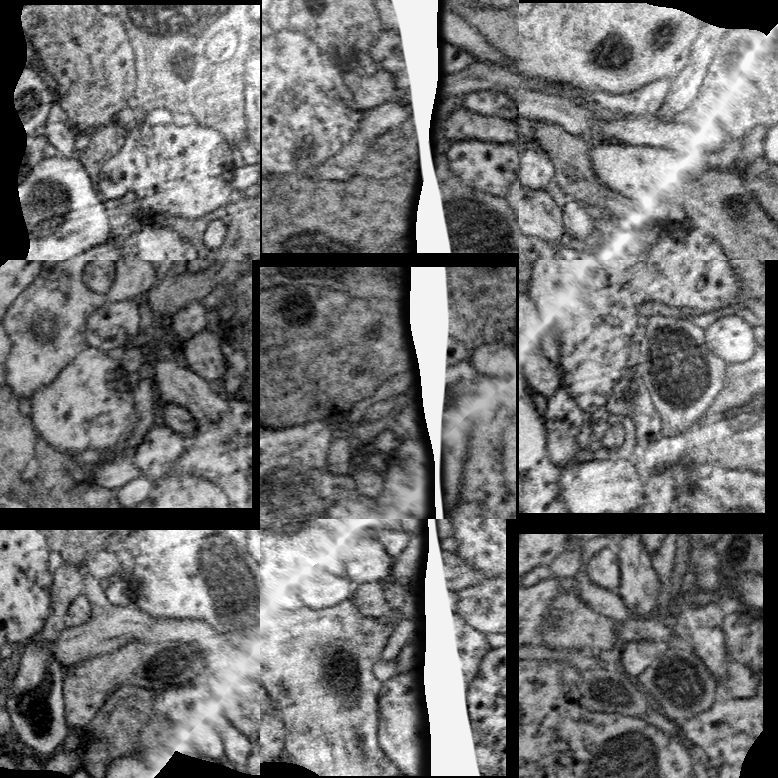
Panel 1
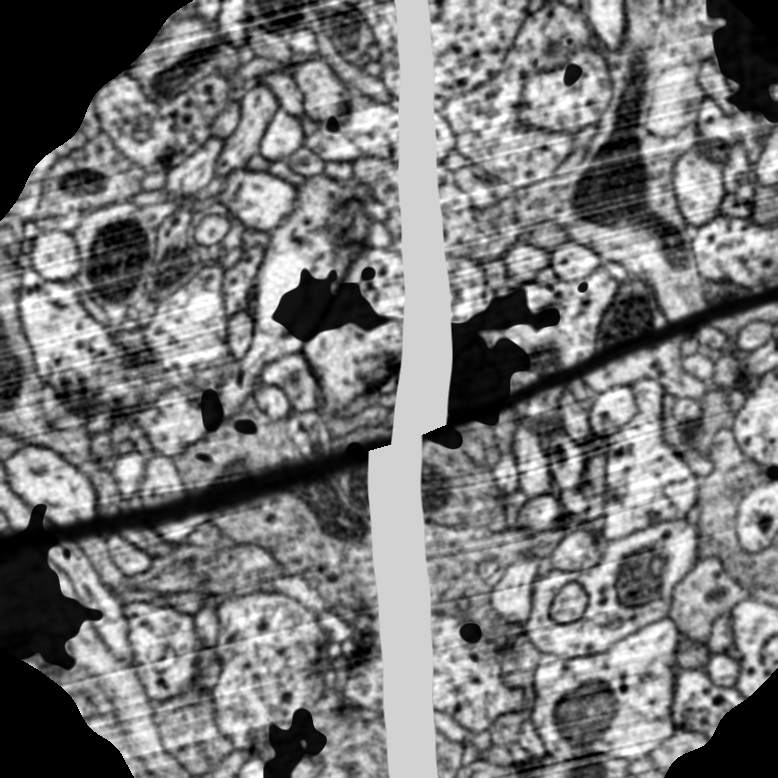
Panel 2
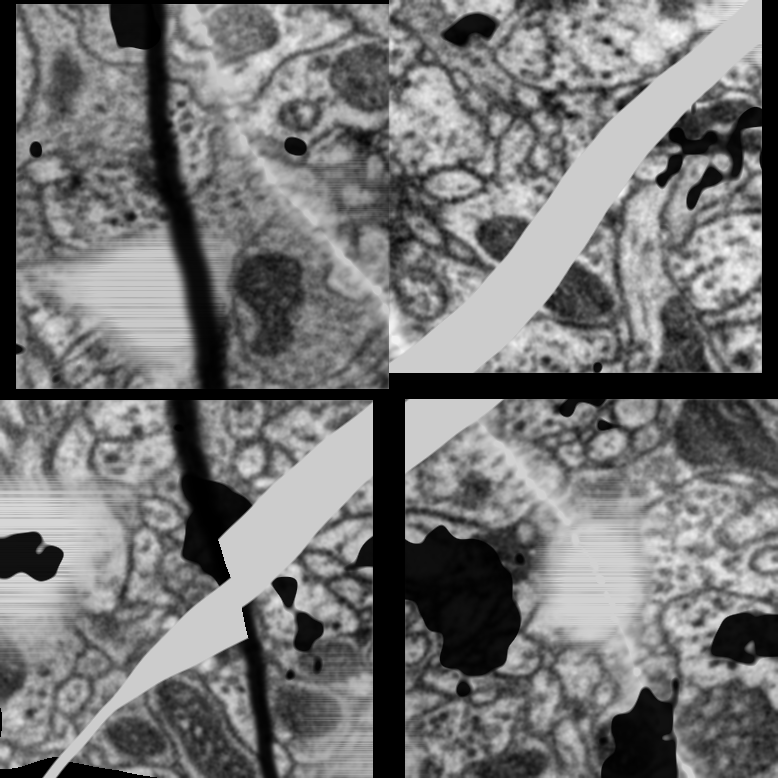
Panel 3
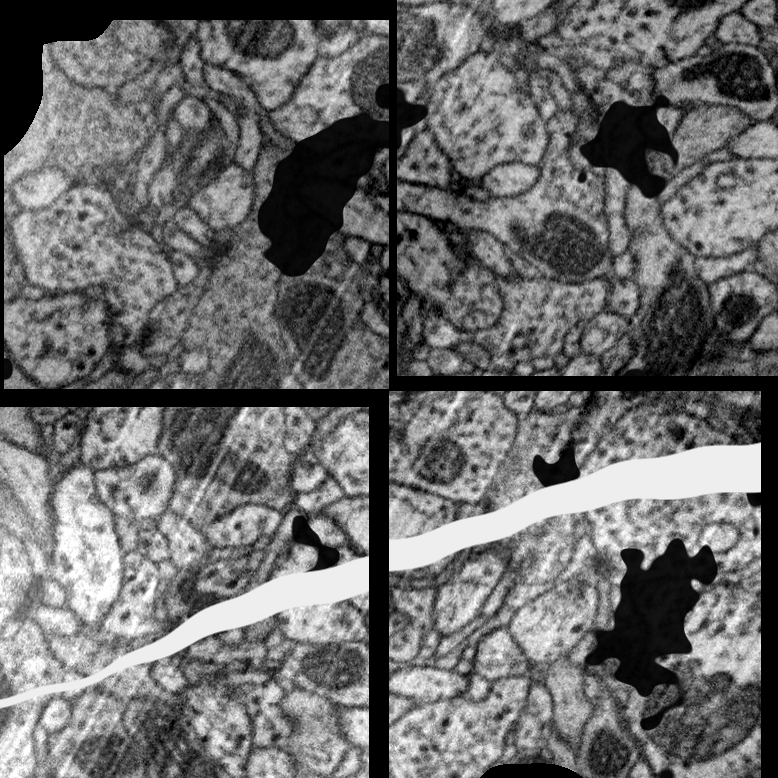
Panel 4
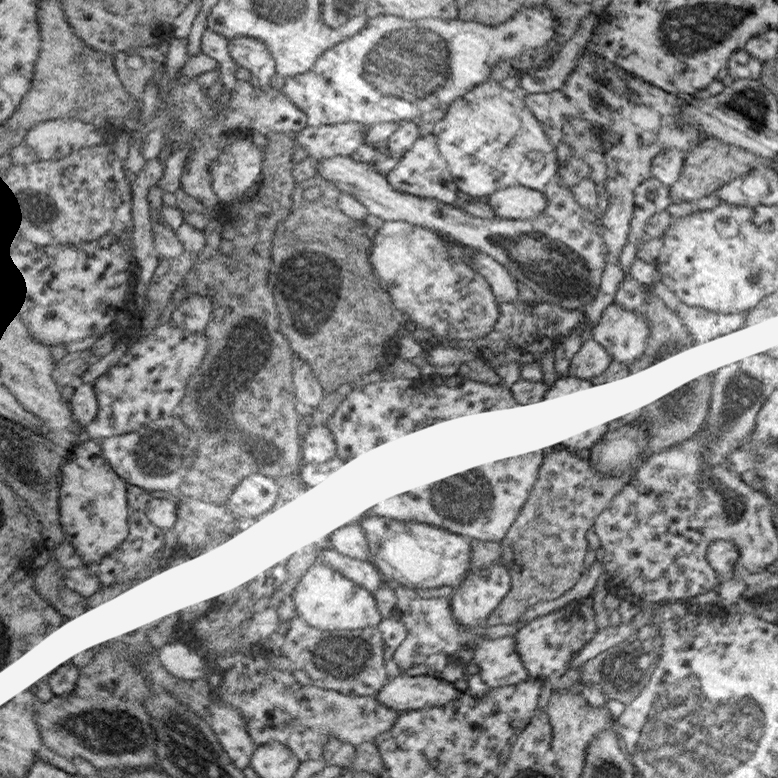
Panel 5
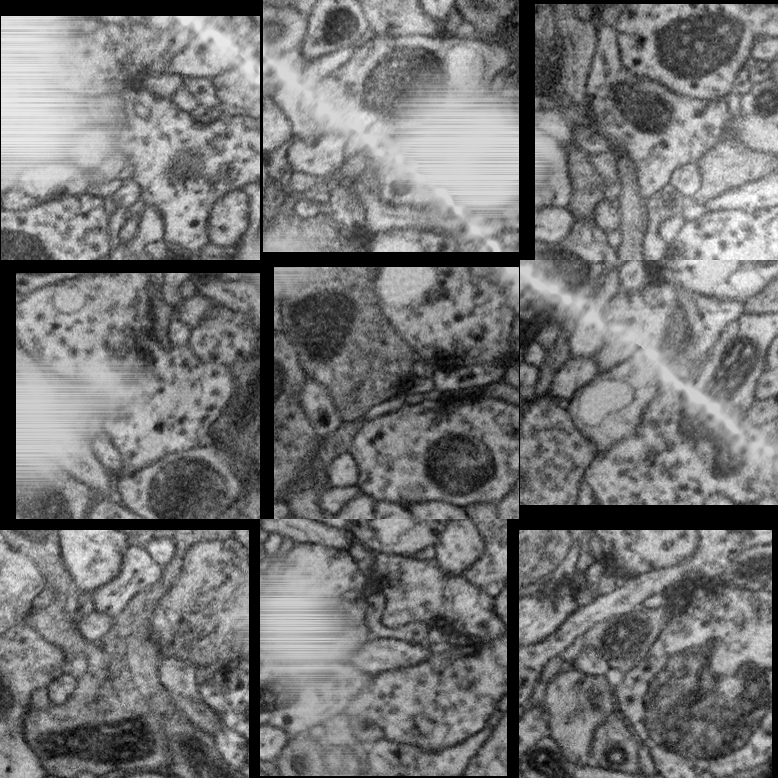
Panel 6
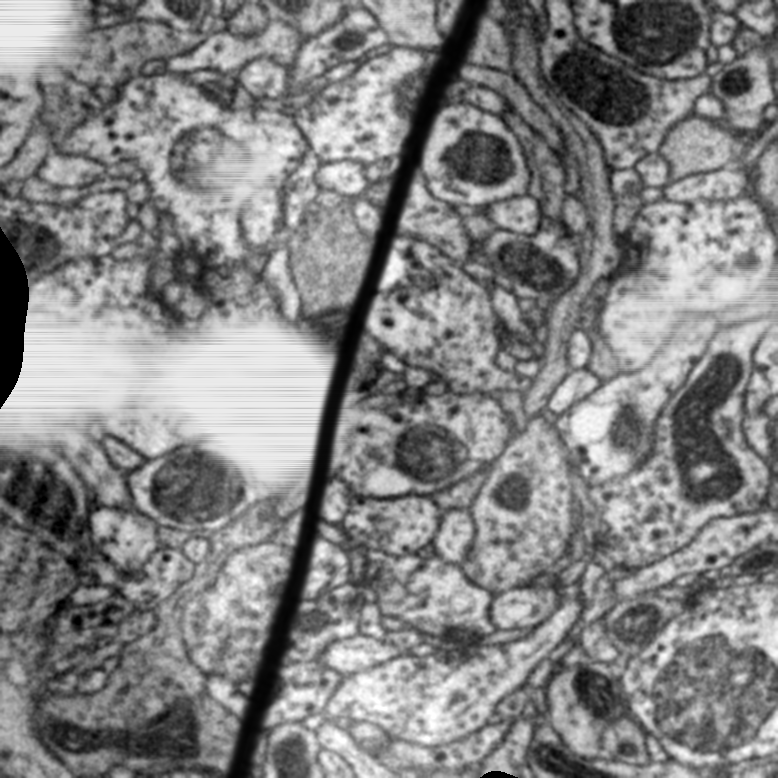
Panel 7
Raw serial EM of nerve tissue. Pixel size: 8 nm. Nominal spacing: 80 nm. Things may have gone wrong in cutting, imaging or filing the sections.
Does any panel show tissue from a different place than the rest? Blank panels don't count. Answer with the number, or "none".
none

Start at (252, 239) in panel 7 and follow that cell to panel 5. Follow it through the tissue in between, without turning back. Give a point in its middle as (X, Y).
(239, 166)

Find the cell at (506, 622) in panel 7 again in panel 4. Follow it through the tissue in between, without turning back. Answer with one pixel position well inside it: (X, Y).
(549, 627)

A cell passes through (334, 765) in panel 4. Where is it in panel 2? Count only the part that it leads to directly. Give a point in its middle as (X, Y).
(117, 248)

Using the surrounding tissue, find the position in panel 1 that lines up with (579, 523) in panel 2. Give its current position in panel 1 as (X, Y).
(136, 345)

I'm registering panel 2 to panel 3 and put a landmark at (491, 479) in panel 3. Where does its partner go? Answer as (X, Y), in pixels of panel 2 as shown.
(379, 297)

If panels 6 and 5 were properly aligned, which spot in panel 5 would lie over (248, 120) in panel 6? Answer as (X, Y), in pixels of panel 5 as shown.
(264, 83)

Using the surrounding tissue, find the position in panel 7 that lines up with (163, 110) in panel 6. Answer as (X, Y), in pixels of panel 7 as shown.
(182, 103)

